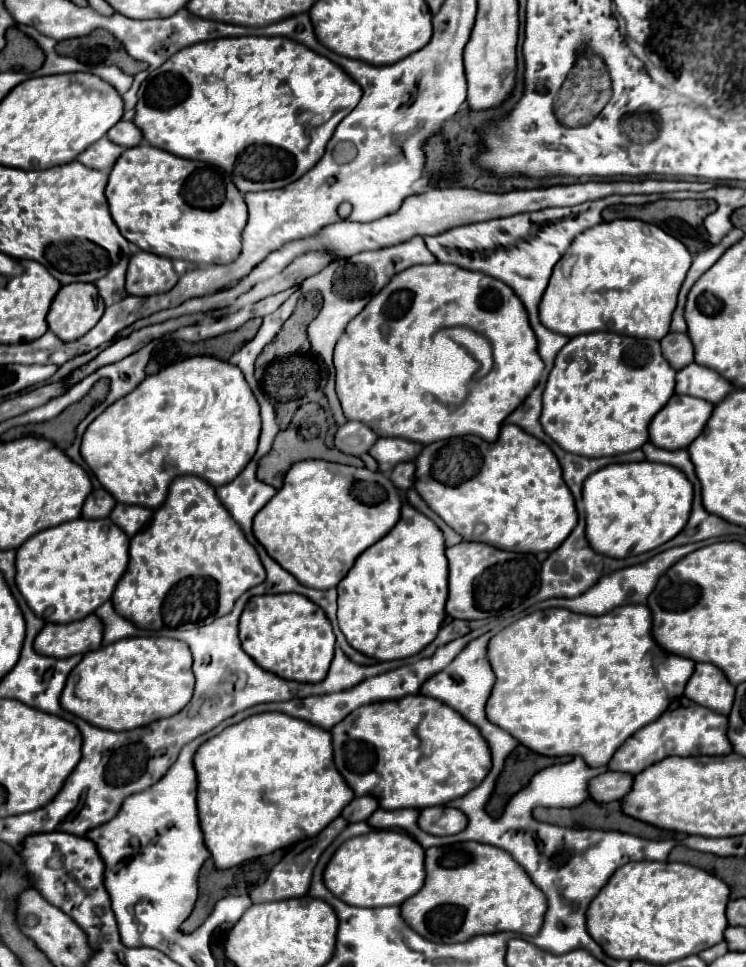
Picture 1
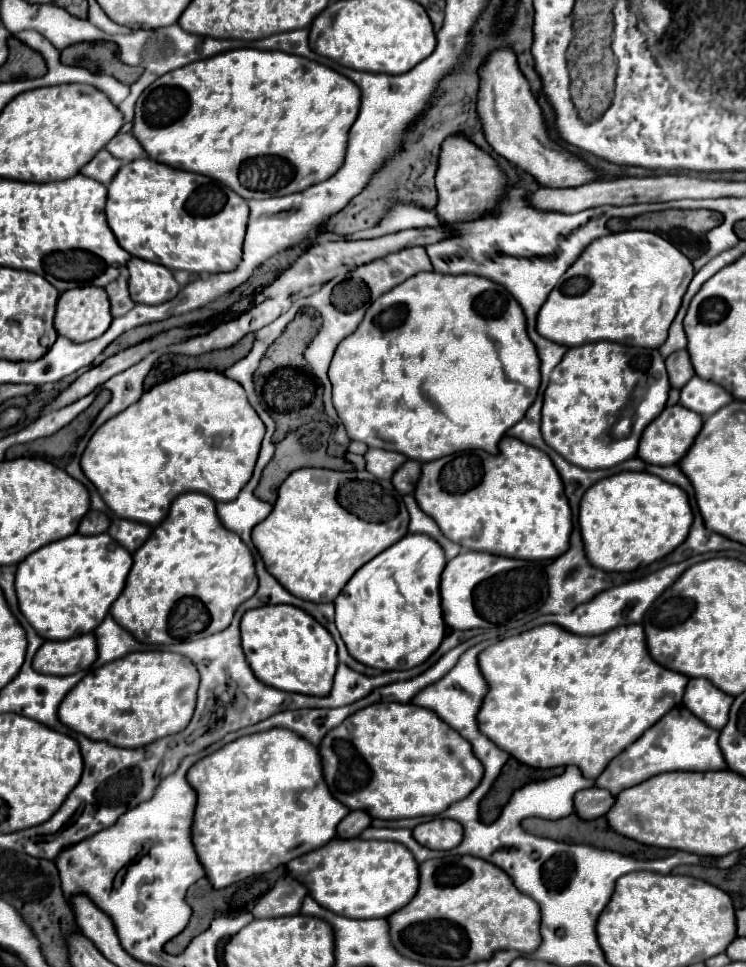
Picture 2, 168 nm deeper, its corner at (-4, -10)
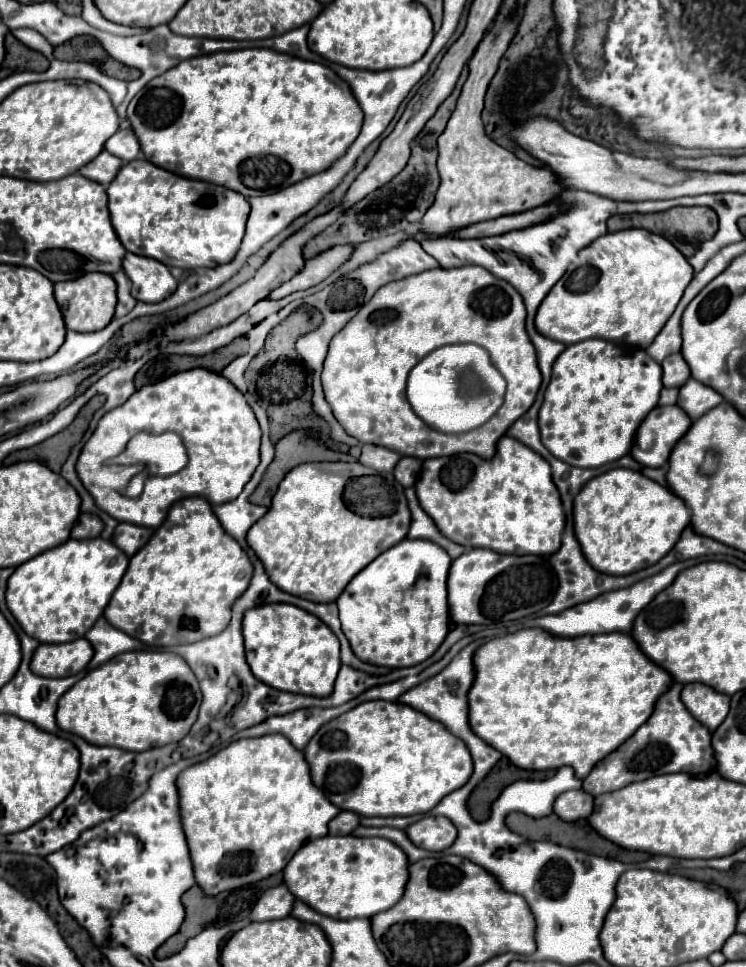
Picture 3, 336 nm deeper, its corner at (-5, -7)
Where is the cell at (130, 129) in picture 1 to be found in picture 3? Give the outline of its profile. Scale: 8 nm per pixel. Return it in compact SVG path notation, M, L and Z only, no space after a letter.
M120 129L118 133L114 133L106 145L104 145L106 151L110 151L112 155L120 157L122 161L132 161L136 157L140 157L140 143L134 135L132 129Z

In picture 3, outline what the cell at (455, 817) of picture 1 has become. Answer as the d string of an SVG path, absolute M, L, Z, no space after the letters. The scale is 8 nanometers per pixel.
M424 817L406 829L408 839L428 851L444 851L456 839L456 827L446 817Z

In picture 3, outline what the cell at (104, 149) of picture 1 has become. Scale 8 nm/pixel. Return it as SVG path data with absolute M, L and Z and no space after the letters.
M102 151L96 159L92 159L90 163L86 163L84 167L80 167L80 175L98 181L104 189L112 183L112 179L116 177L116 173L122 167L122 159L110 155L108 151Z

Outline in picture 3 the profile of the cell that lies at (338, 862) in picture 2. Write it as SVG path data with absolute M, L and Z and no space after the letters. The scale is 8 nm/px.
M320 837L302 845L284 867L290 893L332 919L370 917L398 903L408 879L408 859L400 847L382 837Z

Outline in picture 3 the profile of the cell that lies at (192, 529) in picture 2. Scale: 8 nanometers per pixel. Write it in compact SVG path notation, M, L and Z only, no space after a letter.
M186 497L178 503L174 503L174 507L170 509L168 513L168 519L166 523L162 523L154 535L150 537L150 541L146 543L146 547L142 547L132 559L130 559L130 567L126 571L126 575L122 577L122 583L118 585L118 589L114 591L106 611L104 611L104 617L110 625L114 625L116 629L120 631L126 631L128 635L134 635L134 639L140 639L140 641L148 641L146 645L152 645L152 647L172 647L172 645L180 645L180 643L196 643L204 637L212 637L212 635L218 635L220 631L224 631L230 623L230 617L232 617L232 605L234 601L248 589L248 583L252 579L252 563L248 559L248 555L242 551L242 547L236 543L234 537L226 535L226 531L222 531L222 525L218 523L216 515L212 513L212 505L202 499L202 497Z

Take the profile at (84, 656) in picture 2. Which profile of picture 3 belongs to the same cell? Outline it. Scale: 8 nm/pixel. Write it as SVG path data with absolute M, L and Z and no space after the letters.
M76 639L60 645L40 645L34 651L30 669L42 677L76 675L88 665L92 655L94 651L86 639Z

